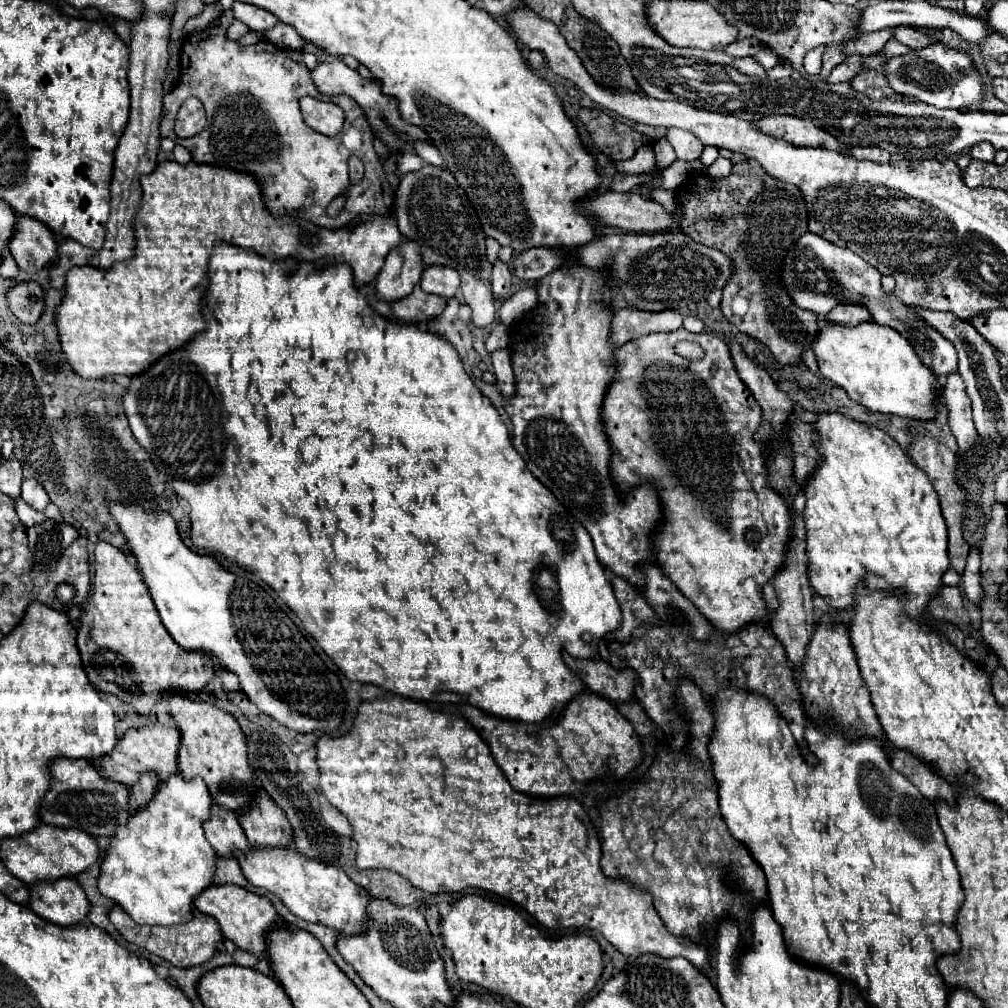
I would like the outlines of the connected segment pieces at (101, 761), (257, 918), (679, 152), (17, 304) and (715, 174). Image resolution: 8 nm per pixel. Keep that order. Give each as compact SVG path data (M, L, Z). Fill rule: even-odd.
M158 722L146 724L146 726L130 728L122 736L122 740L118 740L118 744L110 754L94 760L94 766L102 776L112 778L114 782L120 782L124 786L132 786L134 782L138 782L138 778L144 772L156 772L160 774L162 780L166 780L168 776L178 772L178 764L176 764L178 746L180 746L180 732L176 726L164 726Z
M212 884L212 886L208 886L208 890L204 890L204 894L198 894L198 898L194 898L194 908L200 910L202 914L216 918L216 922L220 924L222 936L226 940L232 940L240 950L252 952L256 956L266 954L268 930L282 926L282 920L278 918L276 910L268 898L252 894L252 892L248 892L236 884Z
M668 128L666 140L672 144L672 148L680 160L688 160L688 162L698 160L704 150L704 144L700 144L698 138L694 138L694 134L690 134L688 130L682 130L682 128Z
M36 282L18 284L8 292L8 304L20 322L36 324L44 312L44 292Z
M720 156L720 158L708 168L708 176L710 176L710 178L726 178L726 176L730 174L730 170L732 170L732 162Z

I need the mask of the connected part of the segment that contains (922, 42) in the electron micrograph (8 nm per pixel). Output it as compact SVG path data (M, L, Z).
M896 26L894 38L896 38L898 42L914 48L914 50L920 50L920 48L926 48L926 46L932 46L934 42L938 42L938 40L932 40L932 38L916 32L916 30L910 28L910 26Z

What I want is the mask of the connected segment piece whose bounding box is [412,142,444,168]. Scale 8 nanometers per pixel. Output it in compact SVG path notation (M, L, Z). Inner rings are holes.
M412 142L416 148L414 148L414 152L426 162L426 164L432 164L432 166L440 166L440 168L444 168L444 162L442 162L442 156L440 156L440 152L432 146L432 144L428 144L428 142Z

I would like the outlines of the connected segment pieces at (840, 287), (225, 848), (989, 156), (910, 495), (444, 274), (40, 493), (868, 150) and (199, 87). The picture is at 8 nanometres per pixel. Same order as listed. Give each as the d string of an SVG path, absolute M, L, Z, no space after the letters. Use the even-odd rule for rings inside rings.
M806 232L788 250L784 264L782 264L782 276L784 276L782 286L786 286L786 292L790 294L790 298L794 298L794 304L798 308L810 310L818 316L826 316L830 312L830 308L834 308L838 302L858 302L860 306L866 306L872 322L890 326L896 332L900 332L914 346L920 360L926 366L930 366L930 370L938 378L944 378L946 374L958 370L956 368L956 350L954 350L952 342L942 338L942 334L938 334L938 330L934 330L932 326L922 322L922 318L918 318L918 314L910 306L900 302L892 292L884 292L882 284L880 284L882 274L874 266L864 262L852 250L834 246L832 242L826 242L820 236Z
M214 804L210 818L202 824L204 834L210 842L210 846L224 856L232 856L234 848L248 850L250 844L238 824L236 814L230 814L230 810L222 810L222 806Z
M984 142L984 144L974 146L970 150L970 156L976 158L976 160L986 160L988 162L988 160L994 160L994 150L992 150L992 146L988 142Z
M818 414L818 422L814 424L820 432L820 450L824 454L824 462L822 466L810 476L810 480L804 486L804 494L806 494L806 510L804 510L804 522L806 522L806 554L810 560L810 584L816 590L816 594L820 594L830 608L836 610L848 610L854 606L856 602L856 588L860 584L864 584L868 590L882 590L882 592L892 592L898 590L902 592L906 598L910 598L904 606L904 612L908 616L914 618L922 618L928 612L928 604L930 600L940 592L942 588L942 576L944 572L950 568L948 562L948 538L946 538L946 524L942 518L942 510L938 504L938 494L932 490L930 480L926 478L926 474L922 470L916 470L916 466L912 464L912 460L908 458L908 454L898 446L896 440L892 440L886 432L878 430L876 426L868 426L856 420L850 420L842 414Z
M428 266L422 274L420 288L428 294L438 294L442 298L454 298L460 286L458 272L448 266Z
M24 478L22 480L22 498L32 506L32 508L36 508L36 510L44 510L46 508L46 504L50 502L50 498L48 498L48 494L46 494L46 490L38 484L38 482L34 482L34 478L30 480L30 478Z
M856 146L850 150L850 156L854 156L856 160L870 160L870 162L878 162L878 164L890 162L890 152L886 152L878 146Z
M226 10L220 22L200 32L200 36L192 34L184 44L186 56L182 56L182 72L172 94L164 96L160 134L184 146L198 164L212 164L256 178L262 200L272 214L294 212L298 218L310 218L310 222L328 230L344 228L366 214L390 216L394 192L386 182L384 170L372 148L374 134L360 106L350 96L320 94L300 50L284 50L272 46L268 40L244 48L238 42L228 40L226 30L232 20L232 10ZM192 96L204 104L206 128L192 138L178 138L172 130L174 118L180 104ZM302 96L340 104L346 116L344 126L356 126L362 132L364 144L358 150L358 158L364 162L366 170L358 184L352 184L348 178L348 158L352 152L342 146L340 136L324 136L304 122L298 106L298 98ZM340 194L346 196L344 208L336 218L330 218L326 208Z

